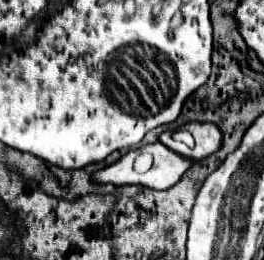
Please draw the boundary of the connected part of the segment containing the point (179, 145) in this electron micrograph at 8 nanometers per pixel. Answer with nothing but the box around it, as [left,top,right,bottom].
[159,122,221,160]

